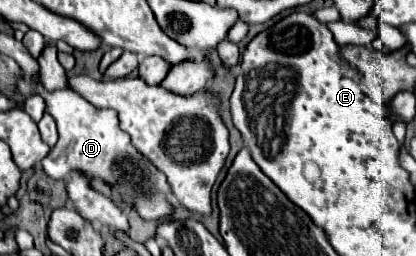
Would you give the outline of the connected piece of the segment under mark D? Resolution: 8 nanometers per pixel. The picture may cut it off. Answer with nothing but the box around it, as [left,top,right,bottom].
[16,75,172,221]

